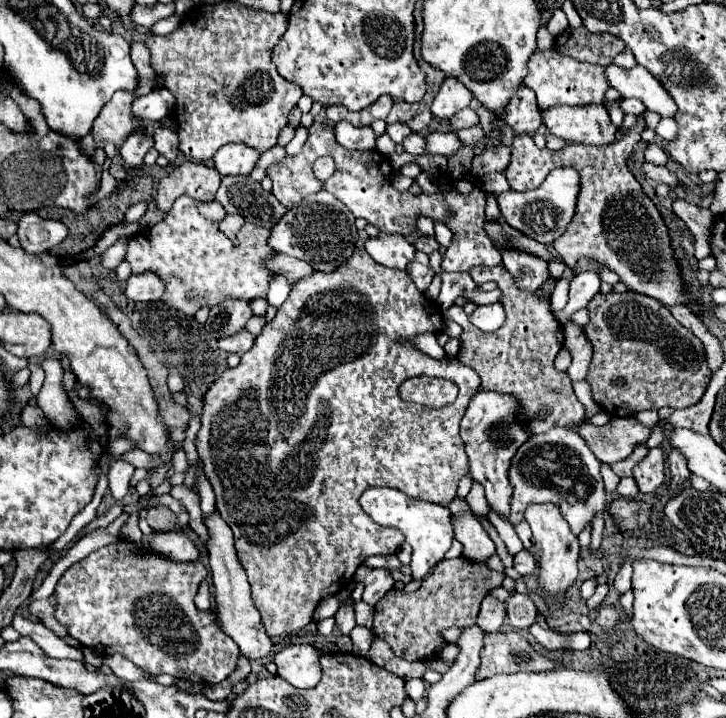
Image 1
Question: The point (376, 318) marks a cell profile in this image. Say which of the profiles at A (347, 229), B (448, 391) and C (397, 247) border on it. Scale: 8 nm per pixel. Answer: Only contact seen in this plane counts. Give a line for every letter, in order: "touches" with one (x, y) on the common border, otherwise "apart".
A: touches (338, 266)
B: touches (423, 405)
C: touches (379, 263)

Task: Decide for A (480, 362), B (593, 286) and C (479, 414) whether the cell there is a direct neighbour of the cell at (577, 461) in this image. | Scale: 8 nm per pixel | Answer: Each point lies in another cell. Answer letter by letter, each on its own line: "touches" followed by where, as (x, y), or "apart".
A: touches (551, 428)
B: apart
C: touches (509, 477)

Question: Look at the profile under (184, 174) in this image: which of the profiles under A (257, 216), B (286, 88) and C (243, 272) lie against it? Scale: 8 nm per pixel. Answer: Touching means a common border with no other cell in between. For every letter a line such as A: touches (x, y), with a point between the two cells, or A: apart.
A: touches (218, 187)
B: touches (196, 160)
C: touches (190, 199)

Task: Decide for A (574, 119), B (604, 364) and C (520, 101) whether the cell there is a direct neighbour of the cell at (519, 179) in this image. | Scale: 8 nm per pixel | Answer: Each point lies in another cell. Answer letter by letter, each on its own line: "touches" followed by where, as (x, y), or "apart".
A: touches (590, 145)
B: touches (650, 296)
C: touches (525, 133)

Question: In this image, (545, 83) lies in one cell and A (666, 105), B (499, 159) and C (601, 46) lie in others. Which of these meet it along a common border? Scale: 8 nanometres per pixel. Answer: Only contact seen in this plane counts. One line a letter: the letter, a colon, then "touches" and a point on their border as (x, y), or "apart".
A: touches (606, 76)
B: apart
C: touches (577, 58)

